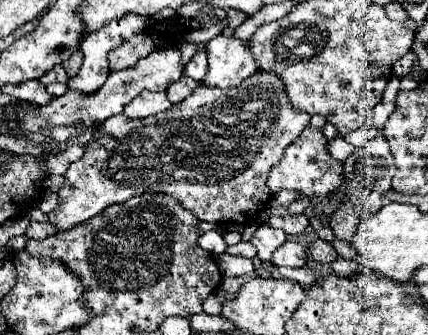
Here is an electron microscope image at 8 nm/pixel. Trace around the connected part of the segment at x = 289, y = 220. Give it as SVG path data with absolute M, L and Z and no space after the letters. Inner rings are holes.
M280 214L280 216L272 216L268 224L284 230L288 236L296 236L308 228L308 218L304 214Z

